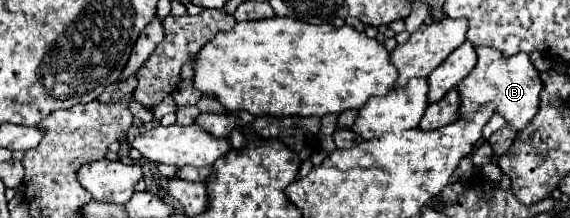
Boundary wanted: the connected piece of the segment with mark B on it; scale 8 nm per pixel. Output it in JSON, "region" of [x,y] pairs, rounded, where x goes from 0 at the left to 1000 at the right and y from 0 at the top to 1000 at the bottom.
{"region":[[[839,216],[835,243],[839,243],[835,307],[800,399],[811,436],[807,528],[811,537],[832,528],[839,491],[863,463],[870,482],[870,518],[877,518],[891,555],[891,573],[898,573],[905,601],[916,601],[947,500],[947,427],[954,408],[947,335],[940,326],[930,261],[919,243],[902,261],[884,261],[877,234],[856,216]]]}

